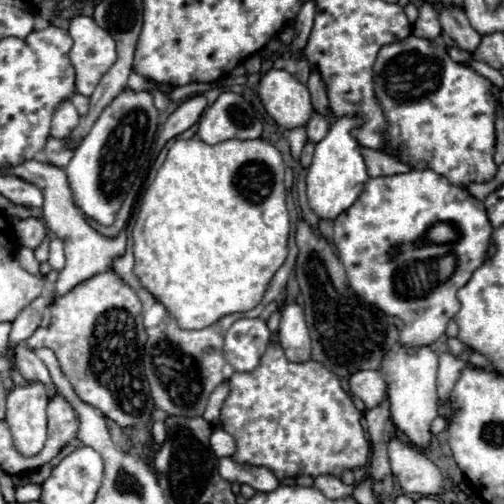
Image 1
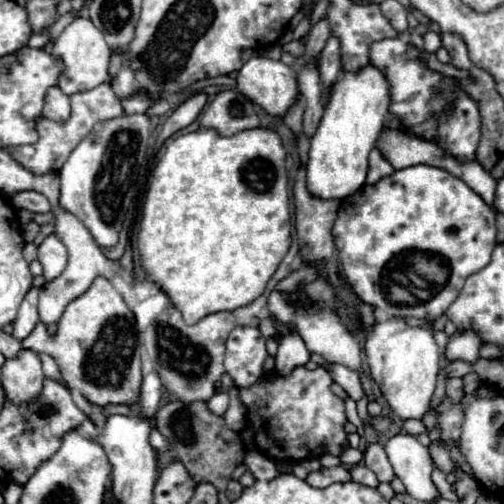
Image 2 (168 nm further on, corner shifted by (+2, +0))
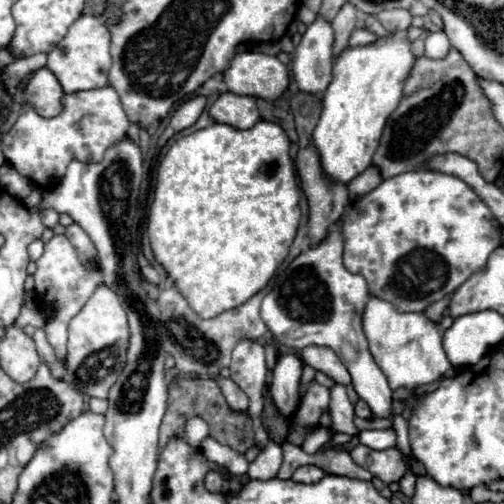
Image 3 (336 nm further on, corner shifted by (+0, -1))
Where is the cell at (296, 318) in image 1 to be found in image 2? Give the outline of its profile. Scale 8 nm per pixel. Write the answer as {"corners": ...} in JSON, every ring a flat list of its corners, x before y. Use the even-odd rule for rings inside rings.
{"corners":[[290,330,280,336,278,354,276,354,276,372,278,374,286,376,294,368,304,366,308,360,310,360,310,352,308,352,302,336,298,336,298,332]]}

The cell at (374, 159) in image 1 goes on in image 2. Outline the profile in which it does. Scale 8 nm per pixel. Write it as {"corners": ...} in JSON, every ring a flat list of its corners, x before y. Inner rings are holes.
{"corners":[[374,148,372,152,370,152,370,168,368,168,368,178,366,178,366,184,374,184,374,182,378,182,380,178,384,178,384,176,390,176,394,172,394,168,392,168,392,164]]}

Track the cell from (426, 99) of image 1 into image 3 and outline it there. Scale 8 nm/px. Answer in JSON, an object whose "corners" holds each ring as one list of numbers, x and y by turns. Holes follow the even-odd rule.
{"corners":[[356,29,356,31,352,31,348,43,350,43,352,47,356,47,356,45,368,45,368,43,372,43,372,41,376,41,376,35,374,35,374,33,370,33,370,31,366,31,366,29]]}

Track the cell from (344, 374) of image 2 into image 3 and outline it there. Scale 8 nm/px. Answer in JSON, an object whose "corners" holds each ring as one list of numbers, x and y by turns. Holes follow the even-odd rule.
{"corners":[[308,345,300,351,300,357,304,359,306,365,314,367,316,371,326,373,332,381,342,383,342,385,350,383,348,369,342,365,342,361,336,357,336,353,332,353,332,349,318,347,318,345]]}

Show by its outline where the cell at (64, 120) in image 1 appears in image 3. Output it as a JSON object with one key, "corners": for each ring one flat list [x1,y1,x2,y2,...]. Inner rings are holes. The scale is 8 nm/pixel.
{"corners":[[46,67,34,71,24,87,24,97,28,99,32,109,36,109,36,113,40,113,42,117,56,117,62,111,62,95,64,91,58,79]]}

